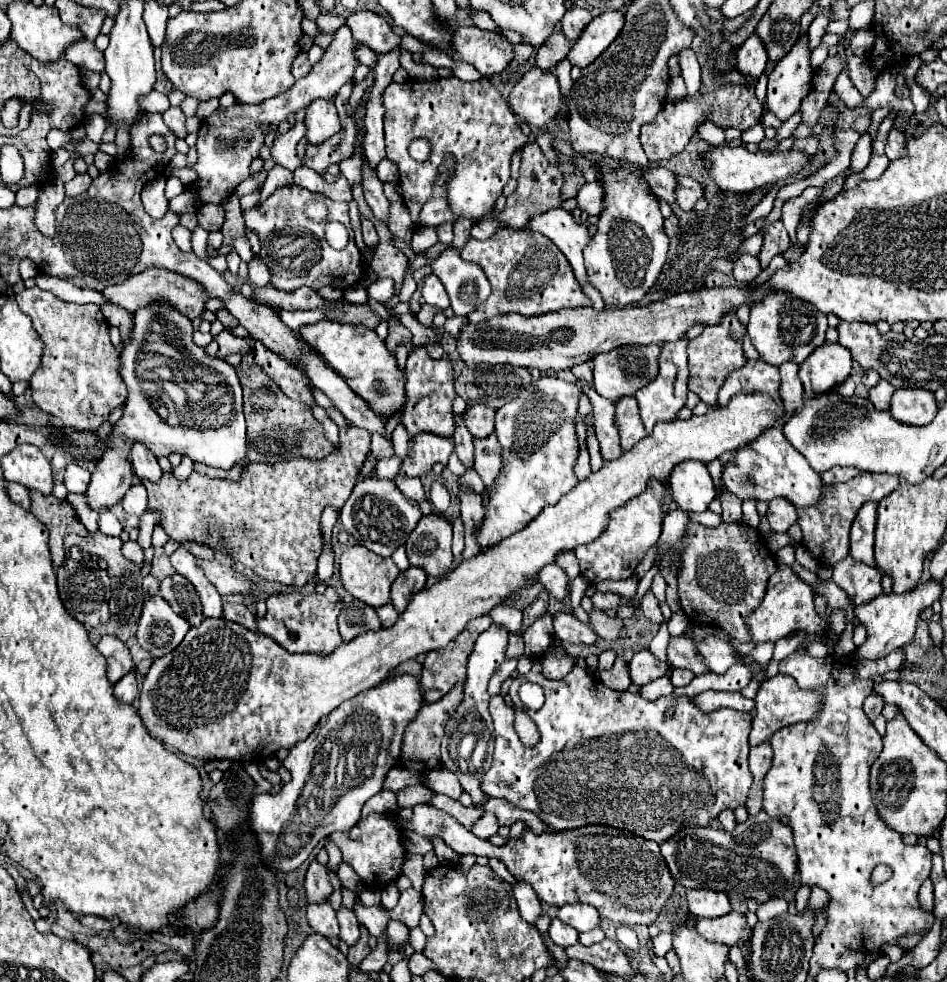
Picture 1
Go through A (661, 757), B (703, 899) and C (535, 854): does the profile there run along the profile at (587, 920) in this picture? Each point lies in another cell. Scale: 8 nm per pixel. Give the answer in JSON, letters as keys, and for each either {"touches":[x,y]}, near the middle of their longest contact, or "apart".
{"A":"apart","B":"apart","C":{"touches":[583,903]}}

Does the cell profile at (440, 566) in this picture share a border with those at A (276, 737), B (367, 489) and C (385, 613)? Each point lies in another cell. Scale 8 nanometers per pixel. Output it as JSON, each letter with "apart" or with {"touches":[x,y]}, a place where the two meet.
{"A":{"touches":[445,573]},"B":{"touches":[412,530]},"C":"apart"}

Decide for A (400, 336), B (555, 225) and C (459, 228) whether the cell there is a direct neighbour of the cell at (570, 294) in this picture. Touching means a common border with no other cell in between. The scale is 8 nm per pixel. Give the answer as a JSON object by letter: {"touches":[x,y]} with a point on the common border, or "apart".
{"A":"apart","B":{"touches":[560,251]},"C":{"touches":[464,242]}}

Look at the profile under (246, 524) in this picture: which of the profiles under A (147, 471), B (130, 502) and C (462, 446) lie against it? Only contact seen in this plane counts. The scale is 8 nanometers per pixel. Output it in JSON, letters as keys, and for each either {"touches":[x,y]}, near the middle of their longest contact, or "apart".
{"A":{"touches":[153,481]},"B":{"touches":[147,493]},"C":"apart"}

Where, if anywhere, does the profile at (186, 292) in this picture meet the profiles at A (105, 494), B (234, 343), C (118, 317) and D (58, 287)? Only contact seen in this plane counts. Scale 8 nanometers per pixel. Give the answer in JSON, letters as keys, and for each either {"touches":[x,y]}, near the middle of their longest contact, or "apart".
{"A":{"touches":[171,304]},"B":"apart","C":{"touches":[121,307]},"D":{"touches":[104,297]}}

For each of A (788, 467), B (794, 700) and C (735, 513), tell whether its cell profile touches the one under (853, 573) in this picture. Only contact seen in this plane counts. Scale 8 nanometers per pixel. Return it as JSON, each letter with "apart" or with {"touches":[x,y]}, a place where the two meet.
{"A":"apart","B":"apart","C":"apart"}

